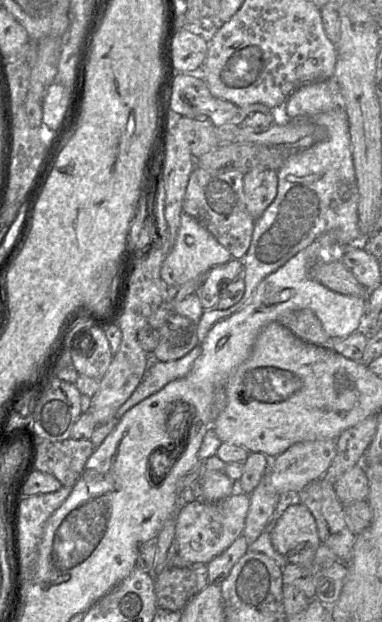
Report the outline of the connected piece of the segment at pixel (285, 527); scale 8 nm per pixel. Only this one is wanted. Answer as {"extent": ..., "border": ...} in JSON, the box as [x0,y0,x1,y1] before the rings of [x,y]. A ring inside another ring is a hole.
{"extent":[271,503,322,568],"border":[[[303,503],[290,505],[277,518],[271,542],[288,563],[310,568],[322,543],[314,516]]]}

